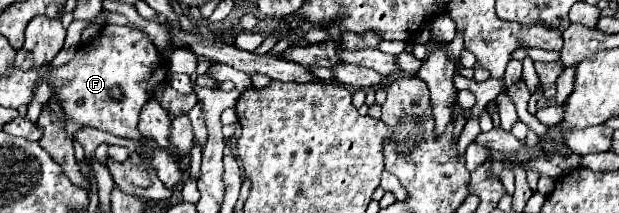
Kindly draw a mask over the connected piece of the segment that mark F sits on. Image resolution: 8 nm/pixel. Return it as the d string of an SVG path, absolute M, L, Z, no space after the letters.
M104 25L102 33L84 43L70 63L52 71L50 85L64 115L76 125L138 139L138 115L164 79L168 79L166 63L144 33L130 27Z

